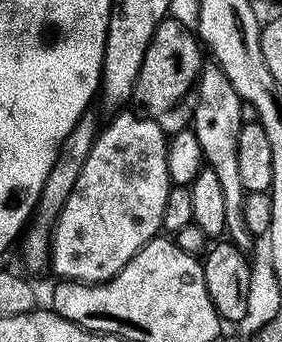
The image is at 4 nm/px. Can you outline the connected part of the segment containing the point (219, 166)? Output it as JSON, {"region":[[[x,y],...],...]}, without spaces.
{"region":[[[206,66],[197,83],[197,104],[191,130],[195,133],[195,137],[199,137],[199,146],[203,149],[207,166],[223,184],[223,198],[227,200],[225,229],[228,238],[238,247],[245,249],[251,242],[251,236],[243,221],[243,201],[247,192],[239,177],[239,133],[243,122],[241,110],[243,110],[243,104],[239,93],[235,93],[235,85],[231,85],[231,81],[222,73],[220,67]]]}

